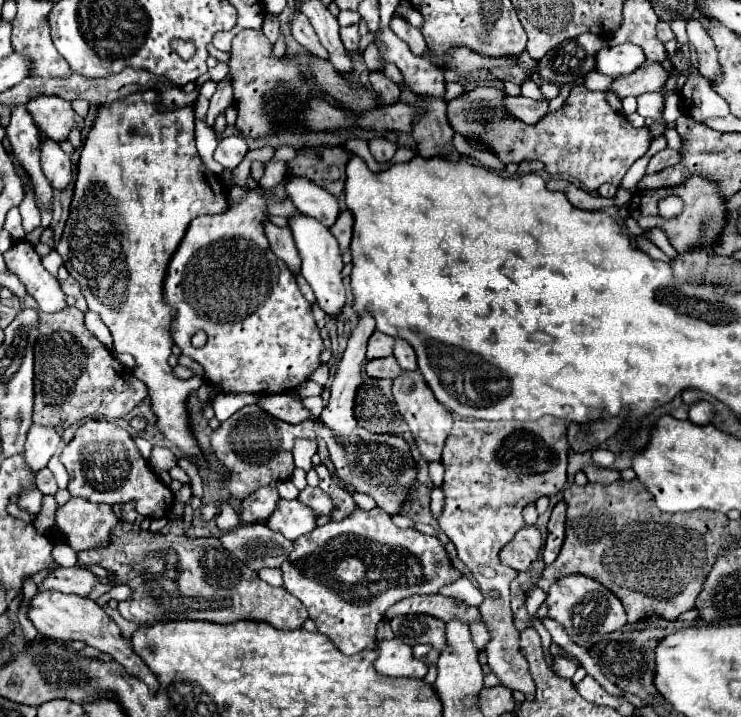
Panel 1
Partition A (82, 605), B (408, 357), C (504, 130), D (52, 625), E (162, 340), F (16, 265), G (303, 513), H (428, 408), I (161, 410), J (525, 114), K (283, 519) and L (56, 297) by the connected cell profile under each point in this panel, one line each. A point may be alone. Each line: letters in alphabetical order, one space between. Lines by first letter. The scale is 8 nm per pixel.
A D
B
C
E I
F L
G K
H
J

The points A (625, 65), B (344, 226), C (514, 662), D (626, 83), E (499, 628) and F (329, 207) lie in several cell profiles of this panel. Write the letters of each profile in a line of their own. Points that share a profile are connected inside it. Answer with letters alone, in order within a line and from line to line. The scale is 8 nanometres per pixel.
A
B
C E
D
F

